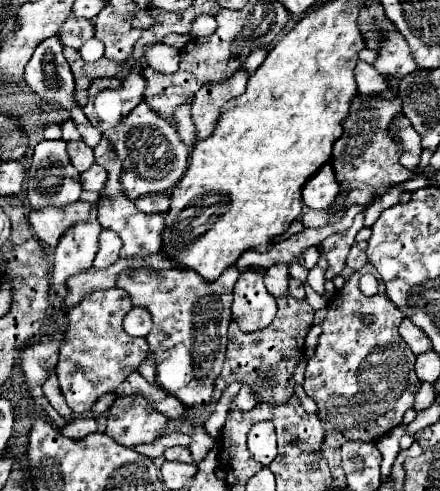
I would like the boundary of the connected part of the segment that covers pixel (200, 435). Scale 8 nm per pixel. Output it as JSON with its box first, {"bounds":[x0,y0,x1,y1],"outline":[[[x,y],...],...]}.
{"bounds":[190,427,214,465],"outline":[[[196,427],[192,431],[192,447],[190,447],[190,453],[192,453],[192,459],[194,459],[194,465],[200,465],[200,461],[206,457],[206,453],[212,449],[214,445],[214,437],[210,437],[204,427]]]}

